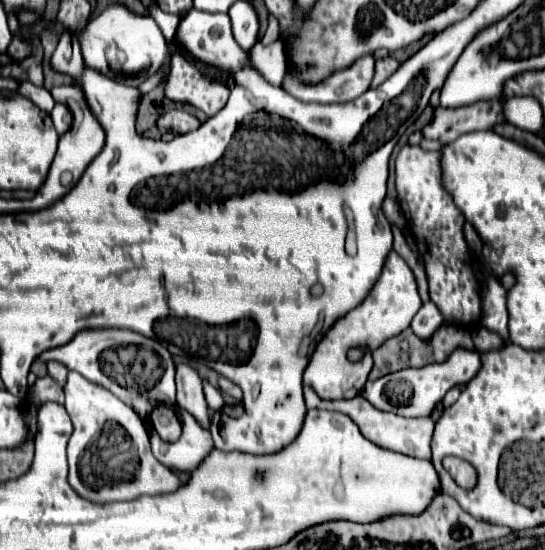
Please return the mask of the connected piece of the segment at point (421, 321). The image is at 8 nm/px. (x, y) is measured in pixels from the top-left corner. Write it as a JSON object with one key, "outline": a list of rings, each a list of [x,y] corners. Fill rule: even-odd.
{"outline":[[[430,301],[422,303],[420,311],[418,311],[418,313],[414,315],[414,319],[412,319],[412,329],[414,329],[416,335],[418,335],[420,339],[424,339],[424,341],[428,341],[440,325],[442,325],[442,315],[440,315],[440,311],[434,307],[434,303],[430,303]]]}

